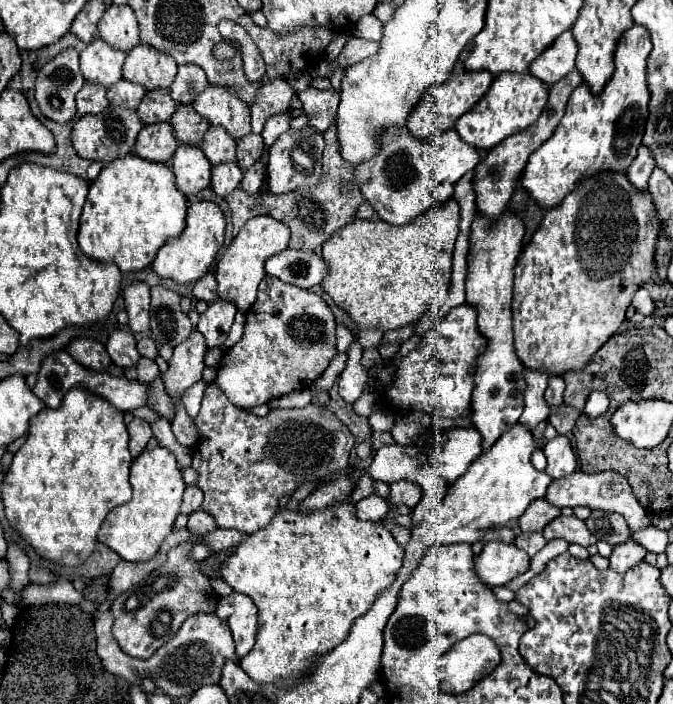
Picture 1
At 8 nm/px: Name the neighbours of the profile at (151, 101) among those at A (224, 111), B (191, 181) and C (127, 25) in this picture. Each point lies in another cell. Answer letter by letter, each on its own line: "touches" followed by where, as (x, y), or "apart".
A: apart
B: apart
C: apart

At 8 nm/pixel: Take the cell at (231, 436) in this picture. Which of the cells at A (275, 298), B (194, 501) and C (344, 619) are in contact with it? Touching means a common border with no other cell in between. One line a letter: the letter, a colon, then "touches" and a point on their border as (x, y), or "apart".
A: touches (227, 397)
B: touches (201, 492)
C: touches (266, 526)

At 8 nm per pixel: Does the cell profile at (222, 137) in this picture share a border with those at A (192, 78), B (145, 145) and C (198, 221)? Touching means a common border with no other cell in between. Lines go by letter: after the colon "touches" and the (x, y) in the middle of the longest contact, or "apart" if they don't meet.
A: apart
B: apart
C: apart

